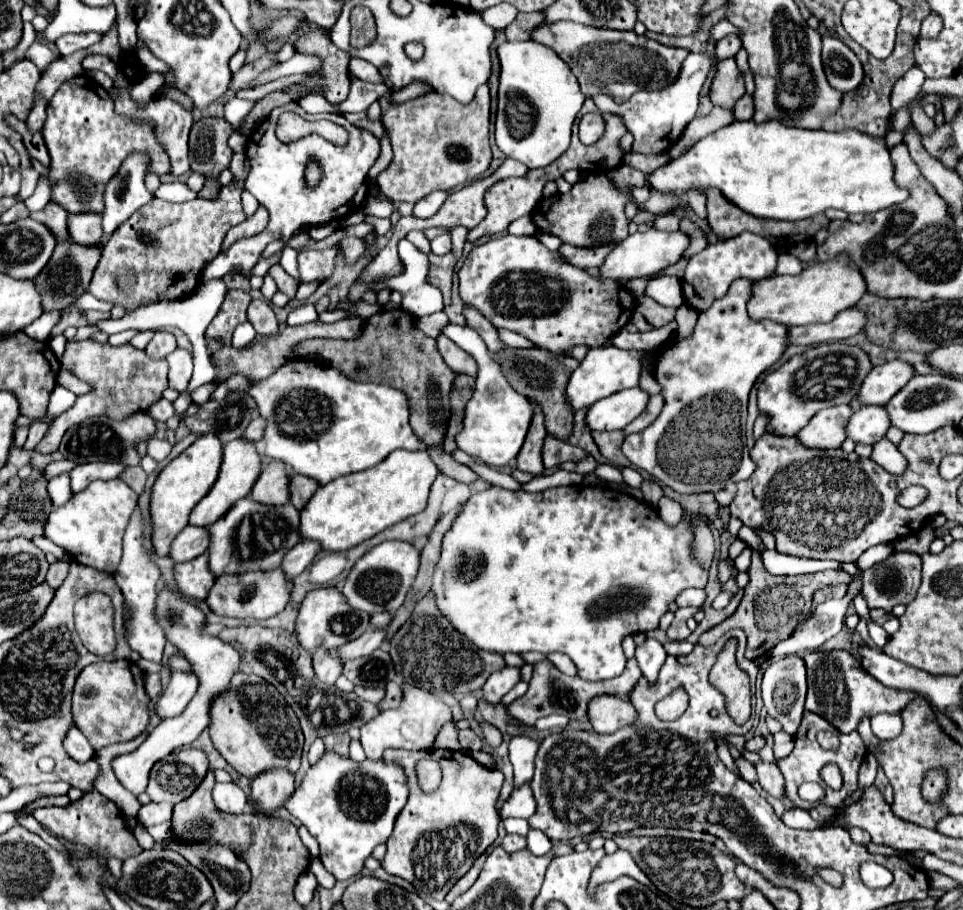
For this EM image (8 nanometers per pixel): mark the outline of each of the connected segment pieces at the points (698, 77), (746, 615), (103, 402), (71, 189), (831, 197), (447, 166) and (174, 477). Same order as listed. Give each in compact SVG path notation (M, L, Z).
M725 36L715 44L715 56L713 58L709 58L709 54L689 54L687 60L683 62L683 68L681 68L677 82L673 82L669 88L659 90L659 92L645 92L645 90L635 92L623 104L615 104L613 98L605 96L605 94L595 94L593 102L601 112L611 112L611 114L623 116L627 130L633 132L633 136L635 136L635 140L633 140L635 152L661 154L661 152L669 150L669 146L681 138L685 126L695 118L697 104L699 104L699 90L701 90L703 82L707 80L709 72L713 70L713 66L723 58L735 56L739 50L741 50L739 36Z
M753 552L753 562L749 566L749 578L751 580L745 586L745 596L743 596L739 608L735 610L735 614L729 616L727 620L723 620L721 624L717 624L715 628L703 632L699 638L699 644L703 644L703 646L715 644L717 638L721 638L727 630L741 628L747 634L745 656L749 660L763 658L769 654L769 650L773 650L775 644L789 638L795 632L795 628L801 626L809 618L809 614L813 610L811 598L813 598L815 590L831 586L831 584L851 584L851 576L843 570L825 570L825 572L801 574L801 576L773 576L765 570L759 552Z
M95 340L67 342L65 354L59 362L63 370L69 370L77 378L89 382L93 390L85 396L79 396L69 410L65 410L53 420L45 438L37 446L37 450L45 454L55 452L59 448L61 438L69 426L79 424L91 416L111 416L121 420L133 412L147 410L161 398L161 392L167 388L167 360L151 360L143 350L137 350L129 344L115 348L109 344L99 344Z
M85 76L63 82L55 92L47 106L43 138L51 154L51 200L61 204L67 212L103 212L103 188L131 152L143 150L151 156L149 172L171 172L169 156L155 136L155 126L151 122L139 122L123 114L117 114L115 120L113 102L107 96L107 90L99 86L97 94L95 84Z
M747 120L701 138L685 156L657 168L651 174L651 186L659 192L715 186L735 206L757 218L795 222L827 208L871 214L907 200L909 192L895 184L893 170L885 136L867 136L855 128L825 132L783 126L775 120L761 124Z
M483 84L477 88L473 102L459 104L447 94L427 92L419 98L393 104L389 96L379 96L381 104L381 122L389 134L393 146L393 162L387 170L377 176L379 190L393 202L417 202L433 190L451 190L467 180L479 178L491 164L491 146L489 146L489 116L491 116L491 96L489 86Z
M201 434L181 456L171 460L153 484L151 518L153 518L153 546L159 556L167 556L171 540L189 524L189 514L201 498L205 498L219 476L223 462L223 442L215 434Z

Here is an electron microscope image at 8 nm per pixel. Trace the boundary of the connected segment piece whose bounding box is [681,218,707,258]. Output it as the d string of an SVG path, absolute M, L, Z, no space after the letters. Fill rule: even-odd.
M681 218L681 230L691 238L691 244L689 244L689 248L685 250L685 258L691 258L693 254L701 252L701 250L707 246L707 236L705 236L705 232L703 232L693 220Z

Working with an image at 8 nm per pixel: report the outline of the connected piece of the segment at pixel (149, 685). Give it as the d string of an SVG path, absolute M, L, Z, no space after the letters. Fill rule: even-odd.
M147 674L145 678L145 688L147 688L147 694L155 700L159 698L161 694L161 676L159 674Z

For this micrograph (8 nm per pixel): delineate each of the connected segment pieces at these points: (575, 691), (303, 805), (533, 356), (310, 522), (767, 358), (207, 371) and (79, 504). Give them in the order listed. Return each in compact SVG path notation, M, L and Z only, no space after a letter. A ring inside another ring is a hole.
M635 658L627 660L627 668L619 678L611 678L611 680L603 680L603 682L585 682L579 676L567 676L567 674L559 672L549 660L543 660L543 662L535 664L533 678L529 682L527 694L521 696L519 700L515 700L509 706L509 710L519 722L523 722L527 726L533 726L539 718L549 716L549 714L563 714L563 716L567 716L571 720L579 720L579 718L587 716L587 704L589 704L589 700L593 696L601 696L601 694L627 696L631 692L631 688L637 684L639 676L641 676L641 670L639 670Z
M325 750L321 760L307 770L303 784L293 792L285 808L319 842L323 866L337 880L349 880L363 870L363 862L373 848L387 842L407 798L407 774L401 764L369 758L355 762L349 756Z
M503 348L503 352L493 354L493 358L499 362L501 372L507 378L507 382L511 384L511 388L541 406L541 410L545 414L547 434L555 436L559 440L567 440L573 430L575 412L571 412L571 408L567 408L565 390L567 390L567 380L571 376L571 372L579 366L579 362L569 356L555 356L541 348L523 348L523 350Z
M395 450L383 460L383 464L377 464L367 472L341 476L339 480L321 486L301 510L301 536L307 540L319 540L323 550L329 552L349 550L385 528L423 512L429 488L437 474L437 466L427 450Z
M745 278L735 280L735 282L731 284L727 296L715 300L715 304L713 304L707 312L701 312L701 316L699 316L699 320L697 320L697 326L695 326L695 332L693 332L691 338L681 340L679 344L677 344L677 342L671 342L671 344L665 344L665 346L663 346L661 356L659 356L659 360L657 360L657 368L655 368L655 380L661 384L661 388L663 388L663 396L665 396L663 412L659 414L659 418L657 418L649 428L645 428L645 430L641 430L641 432L637 432L637 434L629 434L629 436L625 438L625 442L623 442L623 454L627 456L627 460L629 460L633 466L637 466L637 468L649 472L651 476L655 476L657 480L661 480L663 484L667 484L669 488L673 488L675 492L683 492L683 494L717 492L717 490L723 490L723 488L731 488L731 486L735 486L735 484L741 482L741 480L747 480L747 478L755 472L755 462L751 460L751 456L749 456L749 448L747 448L747 444L745 444L747 400L749 400L749 392L751 392L755 380L757 380L765 370L769 370L775 362L779 362L779 358L783 356L785 348L789 346L789 342L787 342L787 330L789 330L789 328L783 326L783 324L775 324L775 322L771 322L771 320L751 320L751 318L747 316L747 300L751 300L751 286L753 286L753 282L749 282L749 280L745 280ZM681 430L685 430L685 432L689 430L689 434L693 436L693 444L687 444L685 448L679 448L677 454L675 454L675 458L673 458L671 452L679 446L679 440L677 440L675 434L681 432Z
M213 278L213 280L205 282L205 284L201 284L201 286L197 288L197 292L191 294L189 298L175 300L175 302L149 304L149 306L143 306L143 308L139 308L139 310L135 310L135 312L123 316L123 318L119 318L119 320L111 320L111 318L109 318L109 320L101 320L101 322L97 324L97 328L103 330L103 332L107 332L107 334L115 334L115 332L123 332L123 330L129 330L129 328L133 328L133 330L165 328L165 324L167 324L167 326L179 328L179 330L189 338L189 342L191 342L191 346L193 346L191 352L193 352L195 370L193 370L193 378L191 378L191 382L189 382L189 388L173 402L173 406L175 406L175 416L183 416L185 410L187 410L189 404L191 404L191 396L189 396L189 394L191 394L195 388L199 388L201 384L207 384L207 382L213 382L213 380L215 380L215 368L213 368L213 364L211 364L211 354L209 354L209 350L207 350L205 330L207 330L209 322L215 318L219 306L223 304L225 294L227 294L227 286L225 286L223 278Z
M121 478L115 480L95 480L83 492L71 496L71 500L61 506L61 512L51 512L45 524L45 536L55 544L63 546L79 564L91 566L113 574L121 560L123 532L131 516L131 506L137 504L137 492L133 492Z

